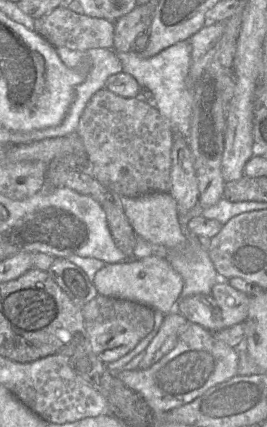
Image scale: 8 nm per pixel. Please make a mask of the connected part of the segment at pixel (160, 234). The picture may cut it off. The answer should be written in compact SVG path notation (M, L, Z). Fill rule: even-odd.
M169 192L123 198L126 217L139 239L169 249L186 241L179 223L177 203Z

